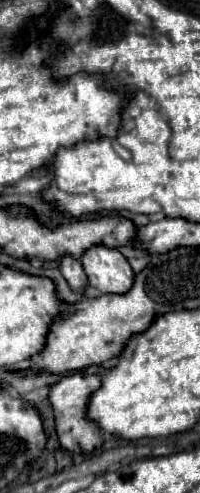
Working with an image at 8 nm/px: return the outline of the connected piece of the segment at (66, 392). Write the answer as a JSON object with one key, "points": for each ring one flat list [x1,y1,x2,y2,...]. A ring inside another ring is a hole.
{"points":[[81,373,75,375,67,375,61,381,57,381,51,391,49,391,49,403,53,409,53,417,55,417,55,431,57,431,57,439,61,449,65,451,73,451,73,453,91,453,93,449,101,447,103,439,101,439,101,431,97,429,97,425,93,425,87,417,85,417,85,409,89,403,91,393,99,387,99,377,83,377]]}

